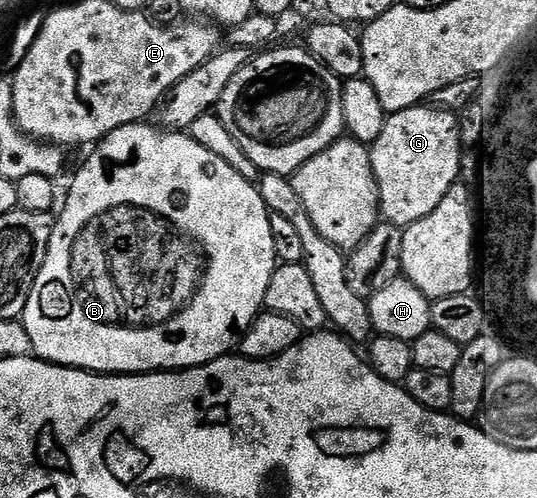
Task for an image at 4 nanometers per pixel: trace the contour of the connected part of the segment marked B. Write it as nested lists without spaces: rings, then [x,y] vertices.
[[[148,125],[123,126],[95,143],[90,150],[92,155],[73,176],[68,195],[65,198],[63,195],[62,205],[54,218],[46,260],[42,260],[42,268],[34,280],[34,288],[30,288],[30,300],[26,300],[22,315],[26,336],[30,336],[32,354],[43,362],[94,374],[114,375],[175,372],[205,366],[207,362],[235,351],[238,340],[244,337],[252,321],[264,310],[266,288],[270,288],[270,276],[274,276],[278,263],[270,233],[270,211],[259,189],[253,183],[242,180],[242,176],[238,176],[226,160],[214,156],[214,152],[206,152],[206,148],[202,148],[202,144],[195,142],[187,133],[169,132],[164,128],[155,130]]]

